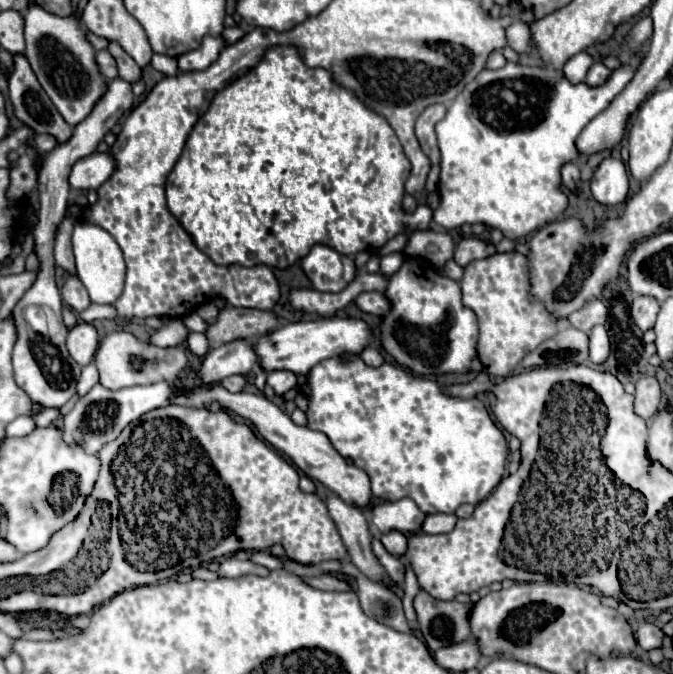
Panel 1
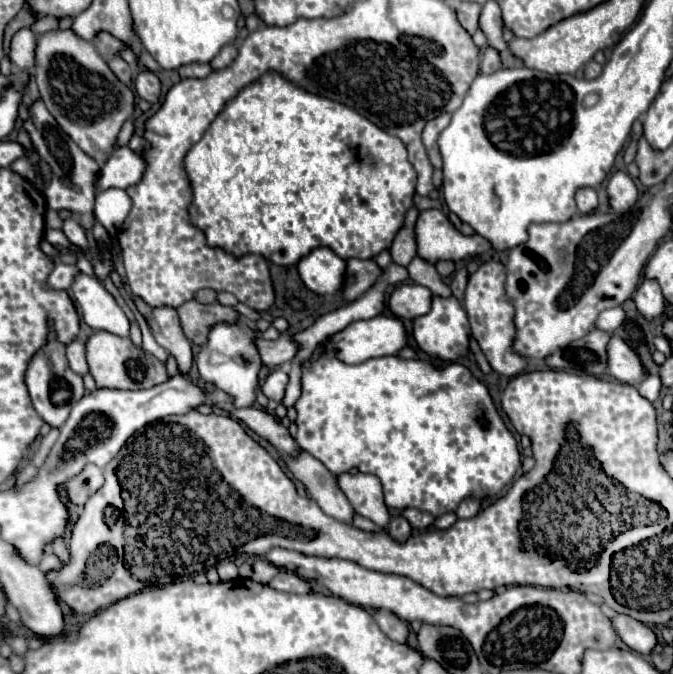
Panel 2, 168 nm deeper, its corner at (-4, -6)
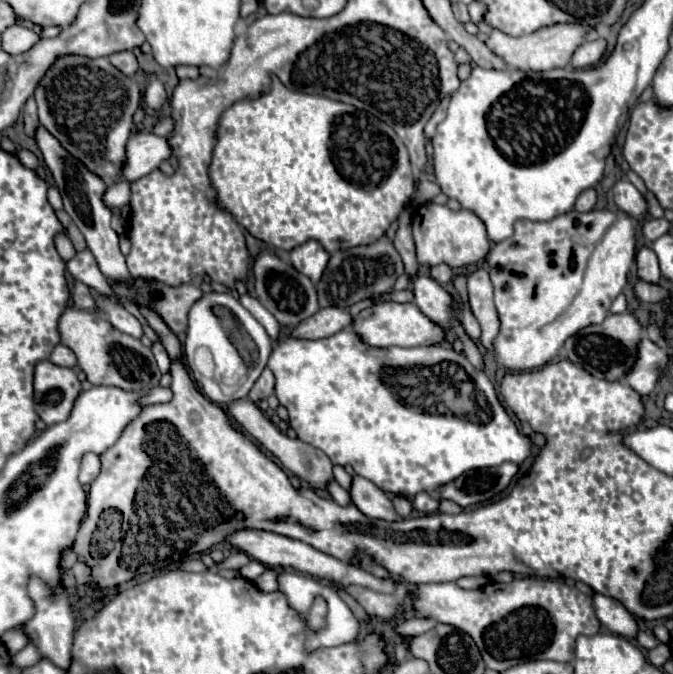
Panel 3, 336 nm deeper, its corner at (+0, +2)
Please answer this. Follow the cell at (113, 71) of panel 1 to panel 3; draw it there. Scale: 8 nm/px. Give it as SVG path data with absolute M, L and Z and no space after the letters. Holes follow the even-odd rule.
M116 52L116 54L110 54L108 56L108 60L120 70L120 72L124 72L126 76L134 76L136 72L138 72L138 60L136 60L136 56L132 54L132 52Z

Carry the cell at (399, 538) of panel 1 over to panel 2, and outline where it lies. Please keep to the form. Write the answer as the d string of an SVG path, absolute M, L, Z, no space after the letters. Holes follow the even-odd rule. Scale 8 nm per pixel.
M396 516L388 524L388 532L390 532L390 536L394 536L394 540L402 542L402 540L408 540L410 538L412 528L410 528L410 524L402 516Z

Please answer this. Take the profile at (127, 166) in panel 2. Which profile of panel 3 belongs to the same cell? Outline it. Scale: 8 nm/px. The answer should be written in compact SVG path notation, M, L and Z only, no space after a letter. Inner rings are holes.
M136 132L126 146L126 166L122 170L122 178L126 182L134 182L152 170L156 170L164 160L174 158L174 148L170 148L168 138L156 136L152 132Z

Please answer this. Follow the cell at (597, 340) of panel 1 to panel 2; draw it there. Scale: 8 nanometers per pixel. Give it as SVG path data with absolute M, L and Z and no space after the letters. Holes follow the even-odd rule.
M612 334L606 352L608 352L608 374L612 378L634 386L638 386L646 378L646 372L638 356L630 350L630 346L622 338Z

